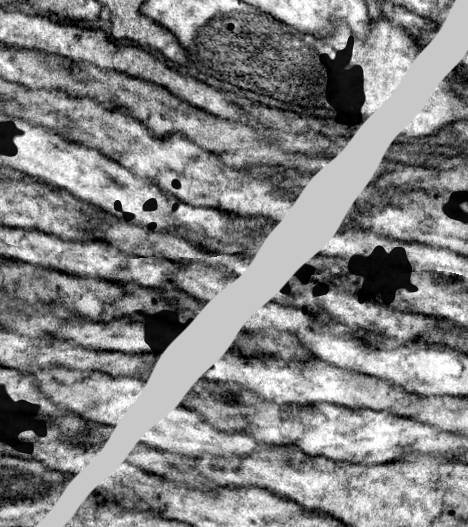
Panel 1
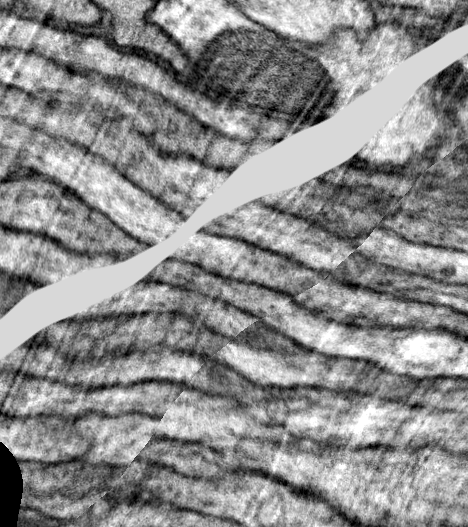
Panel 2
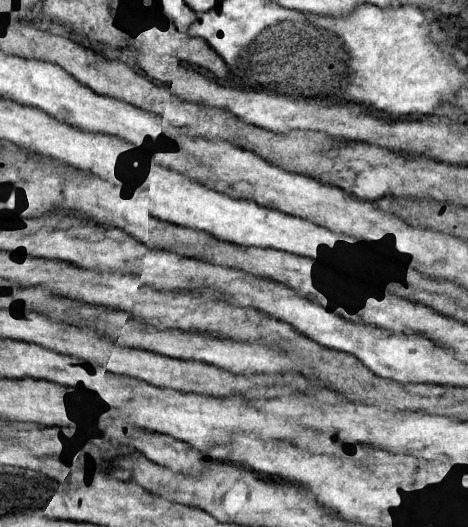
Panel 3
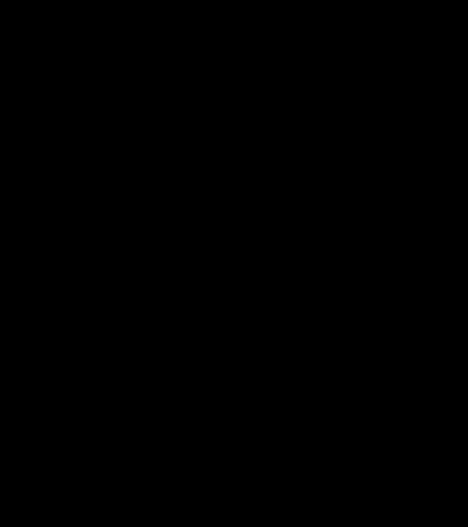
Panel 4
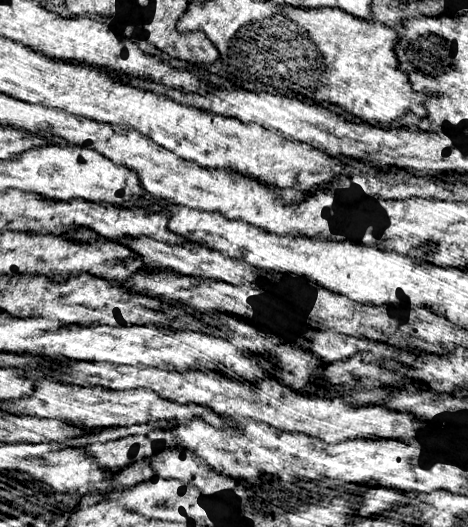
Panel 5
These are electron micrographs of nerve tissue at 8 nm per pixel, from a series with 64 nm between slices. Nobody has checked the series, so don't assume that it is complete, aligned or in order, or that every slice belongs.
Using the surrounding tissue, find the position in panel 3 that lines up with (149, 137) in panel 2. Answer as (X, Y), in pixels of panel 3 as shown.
(184, 128)

